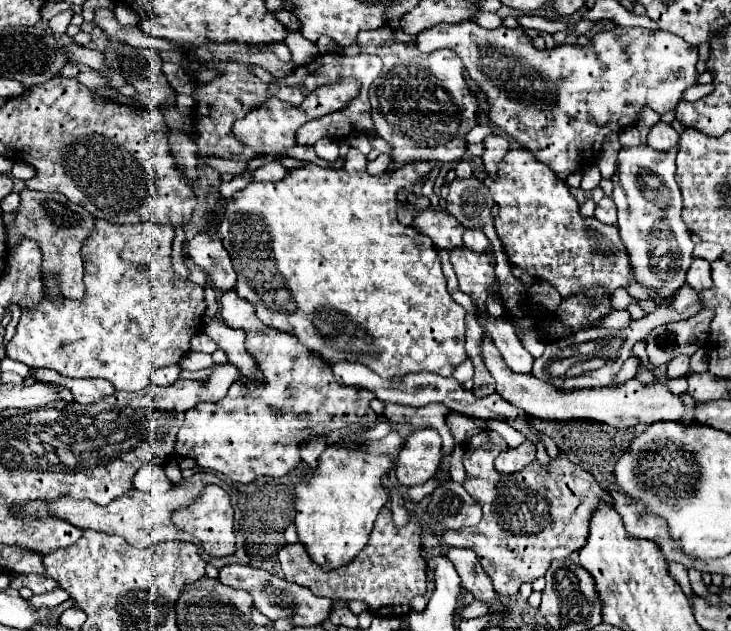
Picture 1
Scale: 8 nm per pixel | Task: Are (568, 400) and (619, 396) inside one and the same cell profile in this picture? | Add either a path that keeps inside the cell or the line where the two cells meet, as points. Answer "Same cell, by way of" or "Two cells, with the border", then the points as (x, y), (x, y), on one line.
Same cell, by way of (593, 401)

